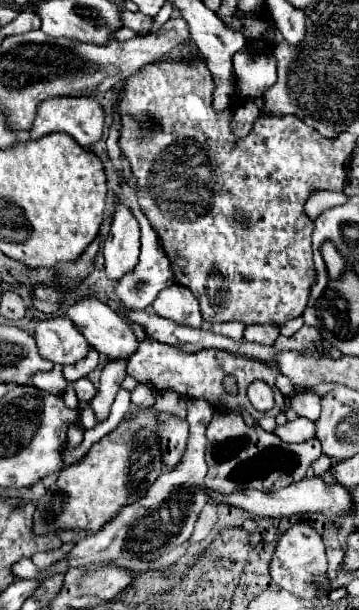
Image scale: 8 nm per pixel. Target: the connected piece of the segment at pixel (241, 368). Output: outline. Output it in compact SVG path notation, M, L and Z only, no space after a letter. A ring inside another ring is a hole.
M145 339L141 343L141 351L137 351L137 355L133 355L133 359L129 359L127 375L131 375L137 383L151 385L155 391L175 391L175 393L179 393L187 399L203 397L213 407L231 409L231 411L239 411L243 407L243 397L247 395L247 387L253 381L261 379L273 389L273 395L275 395L275 407L273 407L271 415L277 417L279 409L285 405L281 391L275 387L275 367L265 367L263 363L253 363L251 359L237 359L237 355L229 355L227 351L203 349L203 351L197 351L197 353L185 353L185 351L179 351L173 345L165 345L165 343L159 343L159 341ZM225 375L235 377L237 387L239 387L237 395L231 395L231 393L225 391L225 387L223 387Z

